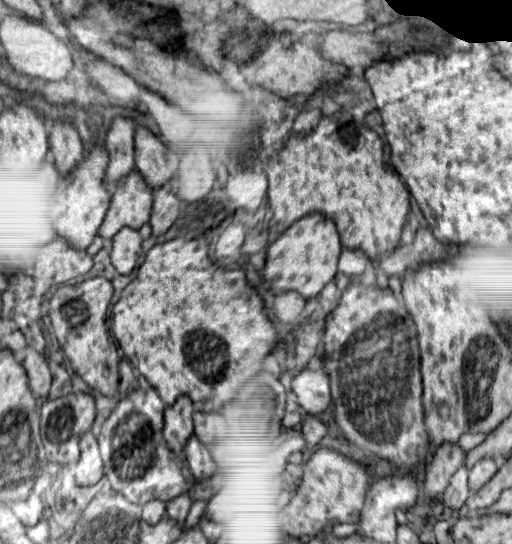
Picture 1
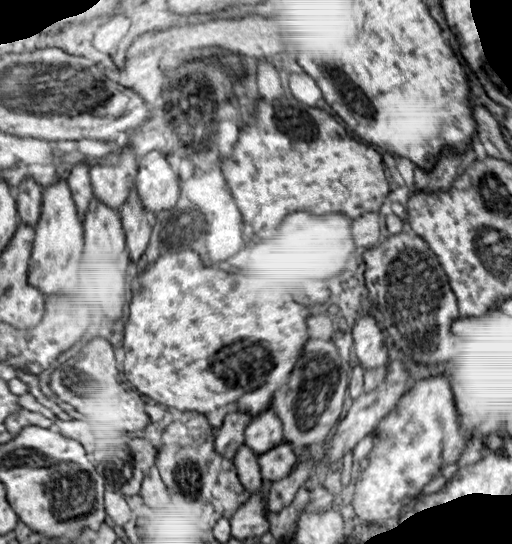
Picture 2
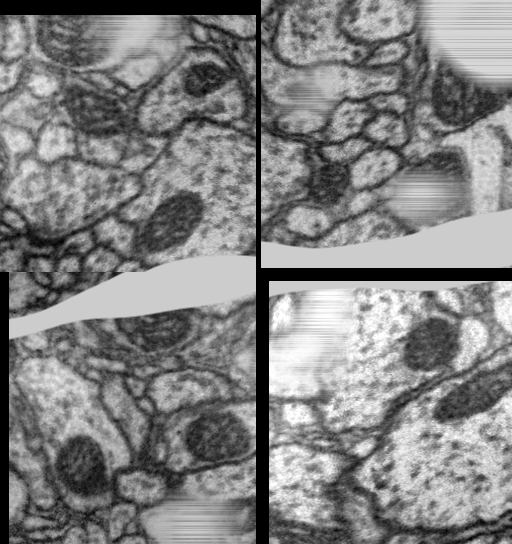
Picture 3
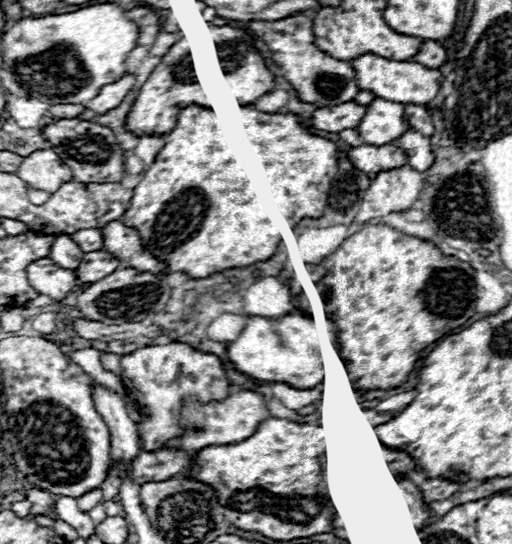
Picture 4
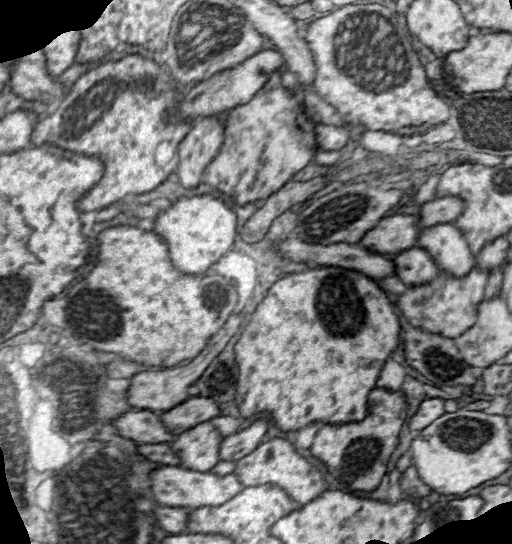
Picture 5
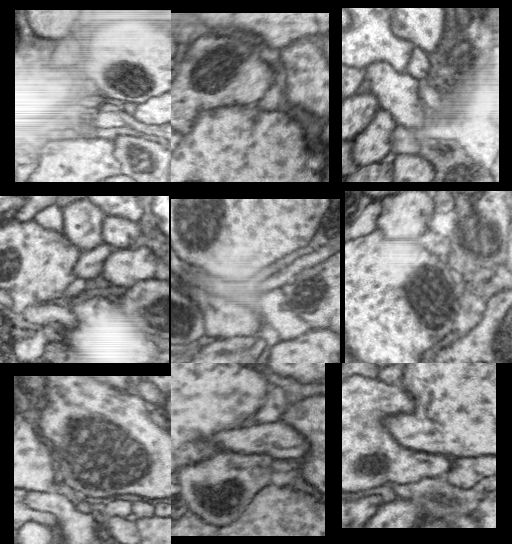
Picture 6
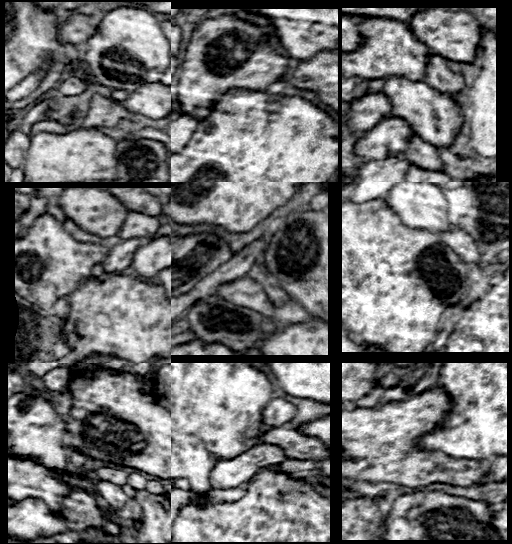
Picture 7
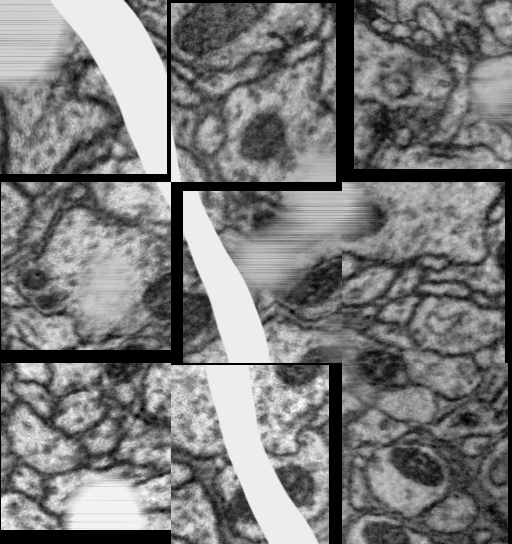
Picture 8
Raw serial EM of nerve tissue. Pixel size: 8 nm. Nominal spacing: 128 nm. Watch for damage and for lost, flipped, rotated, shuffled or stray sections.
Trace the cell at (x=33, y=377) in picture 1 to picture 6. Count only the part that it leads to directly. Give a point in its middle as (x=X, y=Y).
(x=161, y=110)

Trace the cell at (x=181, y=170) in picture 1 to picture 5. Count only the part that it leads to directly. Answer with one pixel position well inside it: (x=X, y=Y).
(x=158, y=389)

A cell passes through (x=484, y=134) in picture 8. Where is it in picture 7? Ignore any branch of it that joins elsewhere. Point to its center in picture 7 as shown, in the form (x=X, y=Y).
(x=59, y=380)

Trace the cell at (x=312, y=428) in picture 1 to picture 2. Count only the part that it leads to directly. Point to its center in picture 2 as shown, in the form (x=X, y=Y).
(x=372, y=377)

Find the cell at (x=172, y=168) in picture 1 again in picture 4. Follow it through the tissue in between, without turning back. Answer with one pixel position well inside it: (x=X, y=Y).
(x=419, y=152)

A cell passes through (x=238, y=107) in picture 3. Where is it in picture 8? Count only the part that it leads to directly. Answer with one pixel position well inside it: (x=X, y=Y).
(x=292, y=484)

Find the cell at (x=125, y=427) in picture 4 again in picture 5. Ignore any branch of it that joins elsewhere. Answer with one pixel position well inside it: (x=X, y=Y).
(x=267, y=17)

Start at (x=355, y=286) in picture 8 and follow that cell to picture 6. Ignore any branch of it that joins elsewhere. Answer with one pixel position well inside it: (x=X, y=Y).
(x=122, y=267)

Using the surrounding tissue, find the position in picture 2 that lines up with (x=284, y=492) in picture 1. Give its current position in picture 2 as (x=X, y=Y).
(x=350, y=489)

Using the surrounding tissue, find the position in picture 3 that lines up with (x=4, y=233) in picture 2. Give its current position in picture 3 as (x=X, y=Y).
(x=344, y=32)

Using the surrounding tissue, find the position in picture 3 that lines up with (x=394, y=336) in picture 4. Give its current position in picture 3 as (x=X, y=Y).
(x=382, y=369)

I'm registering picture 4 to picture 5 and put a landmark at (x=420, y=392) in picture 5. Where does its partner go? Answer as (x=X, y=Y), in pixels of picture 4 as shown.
(x=125, y=124)

